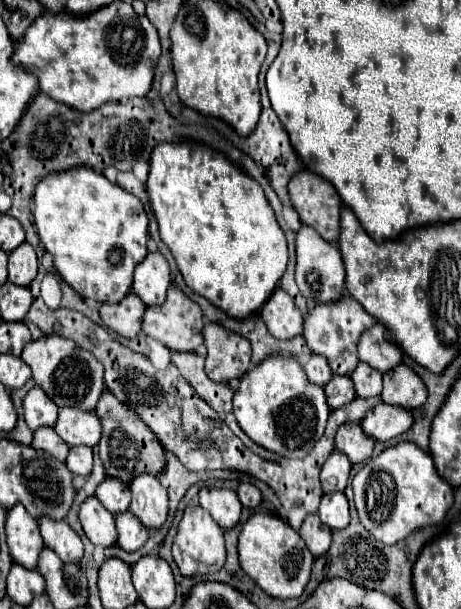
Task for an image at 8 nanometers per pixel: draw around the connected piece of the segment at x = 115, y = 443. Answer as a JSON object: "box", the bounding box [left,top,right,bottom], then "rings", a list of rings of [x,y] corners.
{"box":[95,391,165,483],"rings":[[[109,391],[101,393],[95,415],[101,421],[99,457],[107,469],[107,475],[119,477],[121,481],[129,483],[131,477],[137,477],[139,473],[157,475],[163,469],[163,465],[165,465],[163,447],[159,447],[155,433],[151,433],[151,429],[127,405],[117,401]]]}

